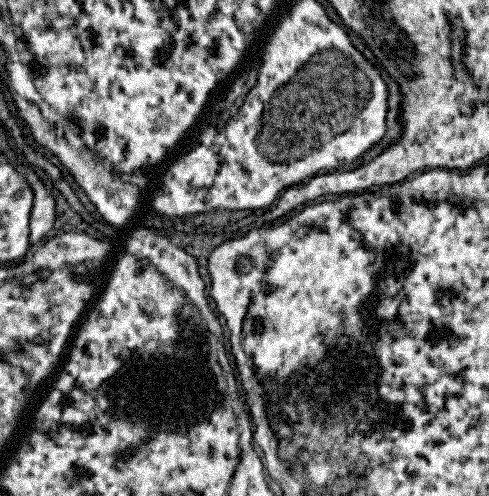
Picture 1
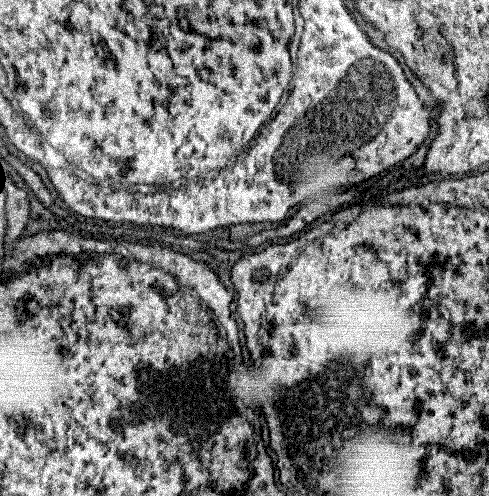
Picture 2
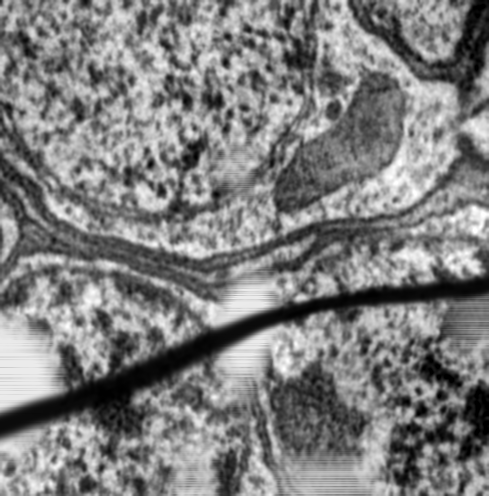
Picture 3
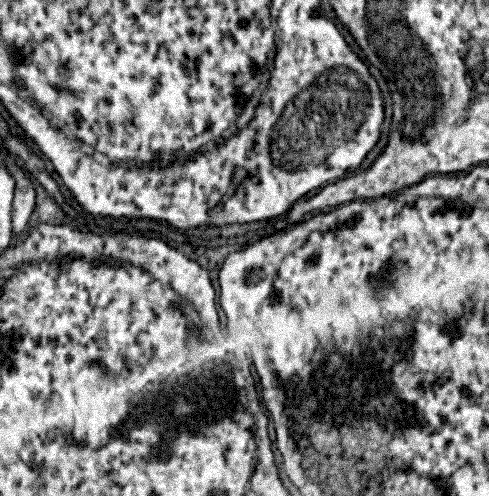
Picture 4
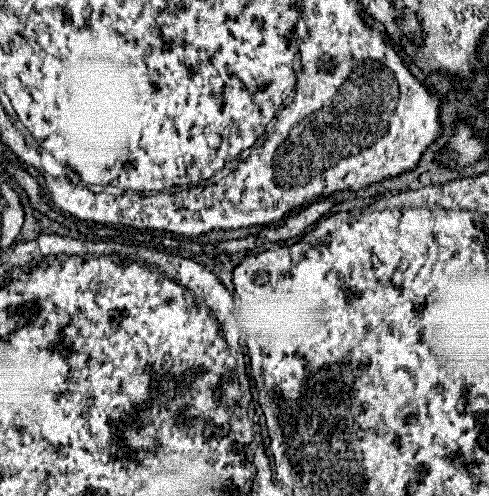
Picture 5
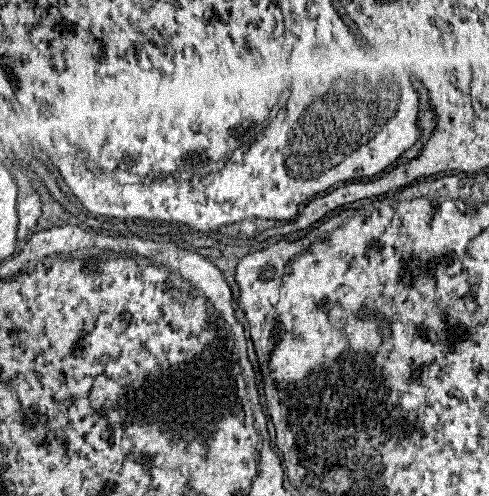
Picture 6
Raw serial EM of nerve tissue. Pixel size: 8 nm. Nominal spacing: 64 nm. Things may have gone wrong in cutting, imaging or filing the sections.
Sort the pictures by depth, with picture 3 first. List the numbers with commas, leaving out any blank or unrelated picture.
3, 5, 2, 6, 1, 4

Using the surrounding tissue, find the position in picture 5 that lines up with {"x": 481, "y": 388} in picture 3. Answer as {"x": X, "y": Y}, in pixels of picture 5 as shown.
{"x": 488, "y": 411}

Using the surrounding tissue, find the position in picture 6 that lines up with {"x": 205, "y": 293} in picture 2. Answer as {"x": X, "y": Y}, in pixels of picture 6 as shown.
{"x": 212, "y": 292}

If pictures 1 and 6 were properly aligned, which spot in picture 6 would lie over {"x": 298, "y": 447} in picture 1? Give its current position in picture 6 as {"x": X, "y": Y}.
{"x": 319, "y": 454}

